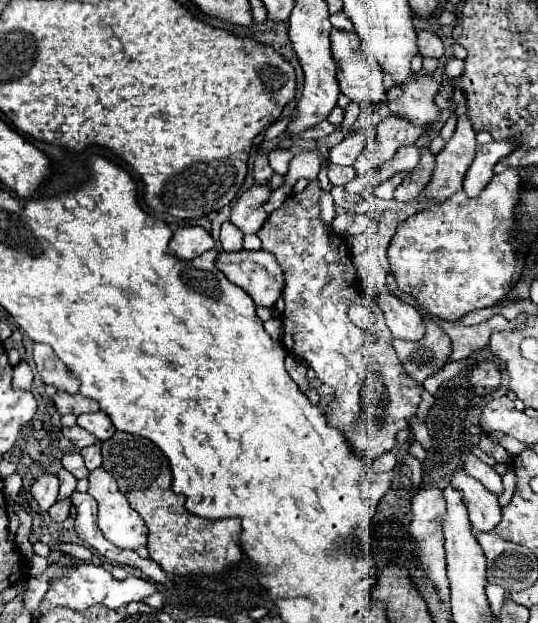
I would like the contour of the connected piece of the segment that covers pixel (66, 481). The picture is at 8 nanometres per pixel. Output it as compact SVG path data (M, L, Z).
M60 467L60 471L58 471L58 479L60 479L60 487L57 500L70 497L70 495L76 491L76 483L78 483L78 479L76 479L74 475L70 475L68 471L64 471L64 467Z

